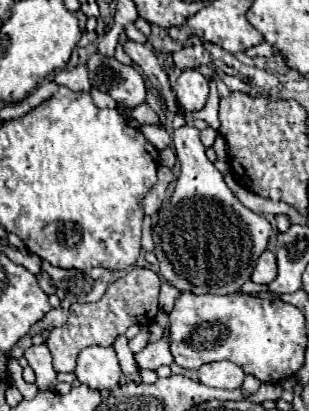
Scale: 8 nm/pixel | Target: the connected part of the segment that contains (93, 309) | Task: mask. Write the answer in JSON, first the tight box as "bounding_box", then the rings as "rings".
{"bounding_box":[46,267,160,371],"rings":[[[134,267],[124,277],[114,281],[104,297],[96,303],[74,303],[70,307],[70,315],[66,325],[56,327],[50,331],[46,345],[54,357],[56,371],[74,371],[76,357],[84,347],[90,345],[114,345],[116,337],[122,335],[130,325],[152,323],[154,315],[158,313],[158,291],[160,291],[160,277],[150,269]]]}

